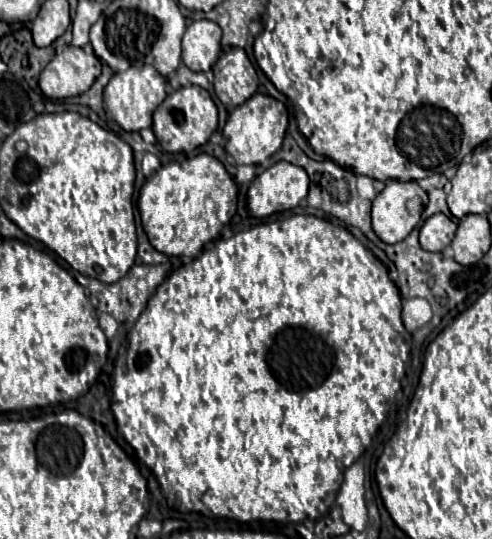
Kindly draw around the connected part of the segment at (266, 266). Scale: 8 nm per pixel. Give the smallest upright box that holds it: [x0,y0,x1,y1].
[112,215,416,521]

